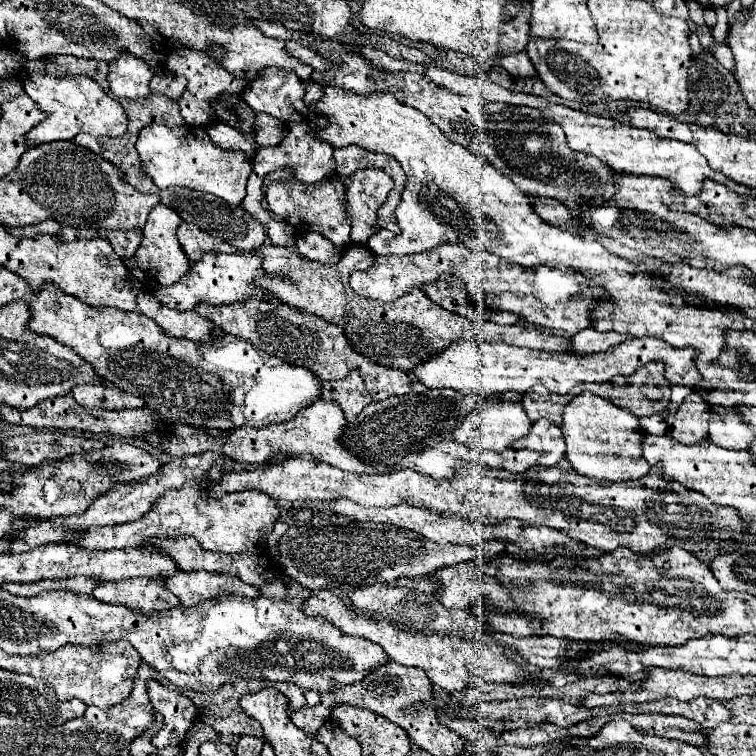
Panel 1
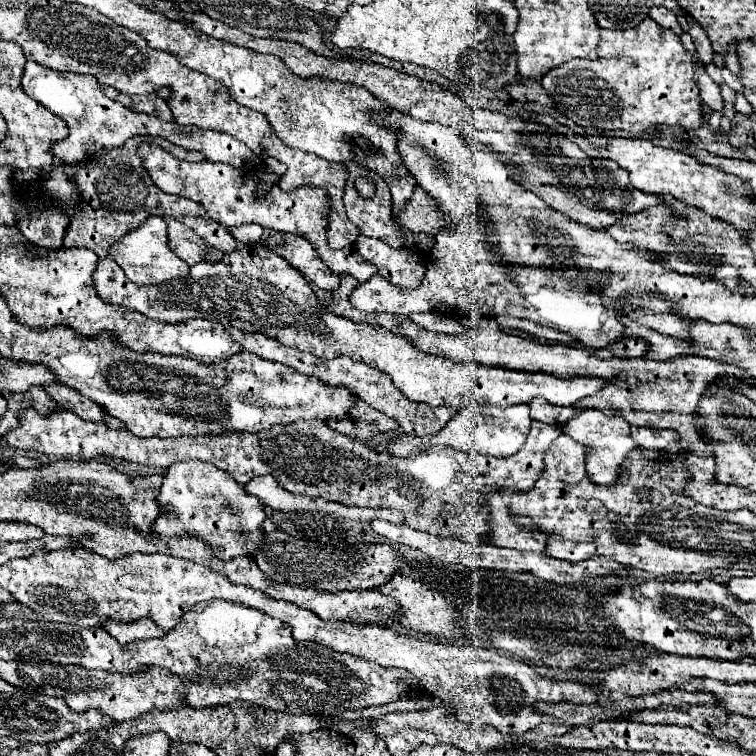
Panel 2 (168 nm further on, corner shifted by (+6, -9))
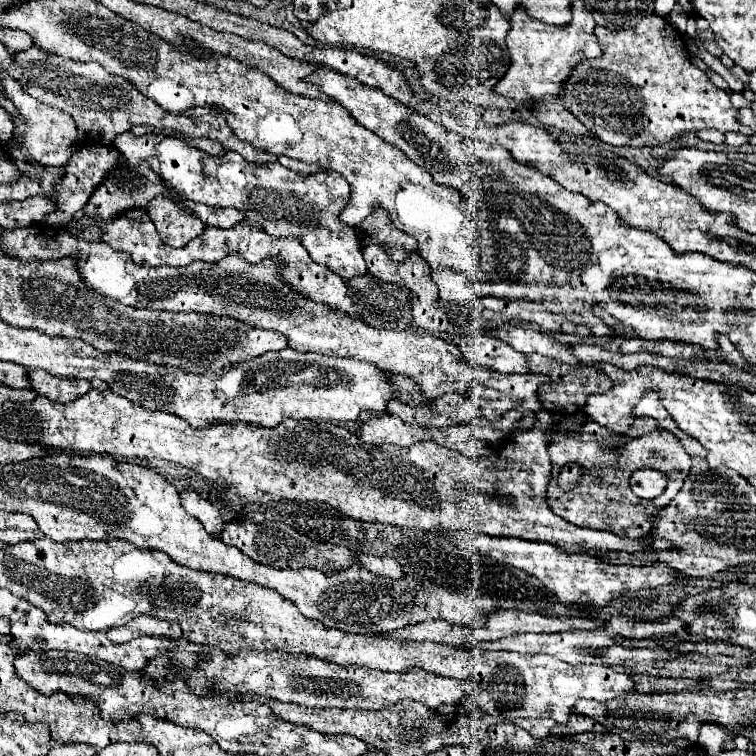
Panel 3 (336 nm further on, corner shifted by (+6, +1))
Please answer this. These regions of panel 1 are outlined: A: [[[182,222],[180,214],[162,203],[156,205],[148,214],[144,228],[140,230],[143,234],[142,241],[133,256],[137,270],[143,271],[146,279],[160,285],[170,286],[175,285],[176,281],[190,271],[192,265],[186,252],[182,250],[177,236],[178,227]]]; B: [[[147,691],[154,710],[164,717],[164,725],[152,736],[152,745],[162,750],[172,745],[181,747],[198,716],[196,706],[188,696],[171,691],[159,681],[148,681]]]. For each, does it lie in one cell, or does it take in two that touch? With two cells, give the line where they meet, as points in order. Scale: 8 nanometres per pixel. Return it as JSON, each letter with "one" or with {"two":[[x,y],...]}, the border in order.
{"A":"one","B":"one"}

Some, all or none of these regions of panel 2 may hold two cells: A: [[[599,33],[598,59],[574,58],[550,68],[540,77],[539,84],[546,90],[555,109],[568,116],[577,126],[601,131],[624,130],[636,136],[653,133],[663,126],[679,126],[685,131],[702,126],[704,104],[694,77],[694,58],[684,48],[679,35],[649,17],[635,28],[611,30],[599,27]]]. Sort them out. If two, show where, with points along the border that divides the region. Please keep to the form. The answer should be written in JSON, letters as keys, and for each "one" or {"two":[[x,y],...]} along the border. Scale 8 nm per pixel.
{"A":"one"}

